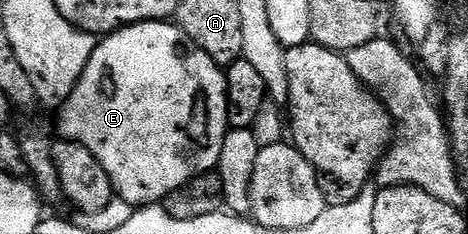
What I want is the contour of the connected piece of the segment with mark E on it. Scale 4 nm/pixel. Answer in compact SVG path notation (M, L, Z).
M173 21L138 22L135 26L123 26L121 30L105 35L95 45L92 56L72 92L72 96L68 96L68 100L57 111L57 114L57 137L88 148L88 152L92 152L92 156L96 156L96 160L100 160L100 168L104 168L104 172L108 172L108 180L112 180L112 188L117 197L123 198L135 208L152 206L162 203L168 196L168 192L176 192L176 188L188 184L188 180L201 174L211 173L217 167L221 148L228 131L226 124L226 75L223 67L217 66L212 60L212 56L208 56L208 52L204 52L199 46L189 41L182 33L182 29Z

